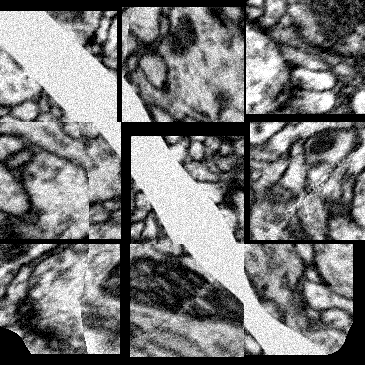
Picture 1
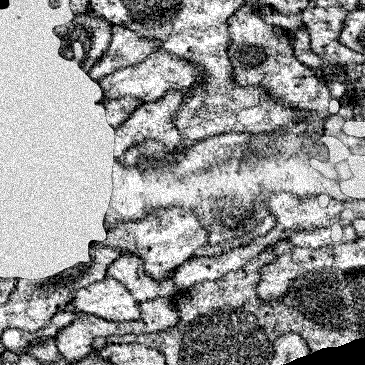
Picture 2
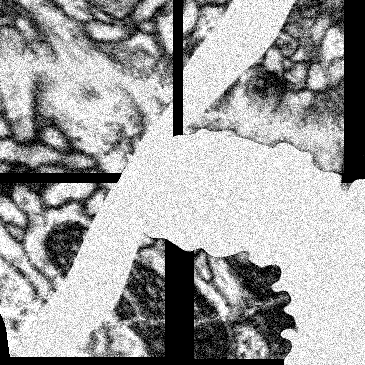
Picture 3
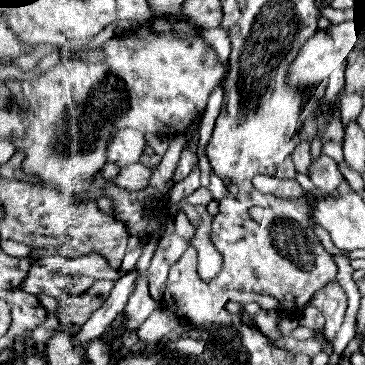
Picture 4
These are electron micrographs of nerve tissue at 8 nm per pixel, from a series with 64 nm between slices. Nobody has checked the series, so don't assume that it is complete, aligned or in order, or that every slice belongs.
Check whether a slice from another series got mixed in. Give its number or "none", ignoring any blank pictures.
2

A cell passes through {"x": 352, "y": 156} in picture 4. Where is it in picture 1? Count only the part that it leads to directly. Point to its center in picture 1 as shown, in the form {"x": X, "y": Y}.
{"x": 26, "y": 111}

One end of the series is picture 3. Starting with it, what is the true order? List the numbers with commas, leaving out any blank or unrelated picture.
3, 1, 4

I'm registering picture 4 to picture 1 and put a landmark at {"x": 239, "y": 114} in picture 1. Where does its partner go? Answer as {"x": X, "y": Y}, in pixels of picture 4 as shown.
{"x": 190, "y": 266}

